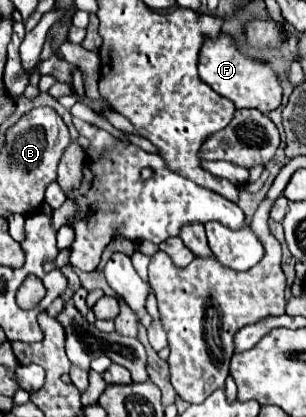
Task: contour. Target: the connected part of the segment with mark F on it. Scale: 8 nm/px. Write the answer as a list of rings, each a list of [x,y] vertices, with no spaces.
[[[223,33],[217,39],[207,39],[205,41],[205,45],[199,53],[199,77],[213,91],[231,99],[237,109],[247,107],[247,109],[259,109],[261,113],[269,113],[269,111],[277,109],[279,103],[281,103],[283,89],[281,89],[277,77],[273,75],[273,71],[263,63],[257,63],[253,59],[243,57],[235,49],[233,39],[223,35]]]

